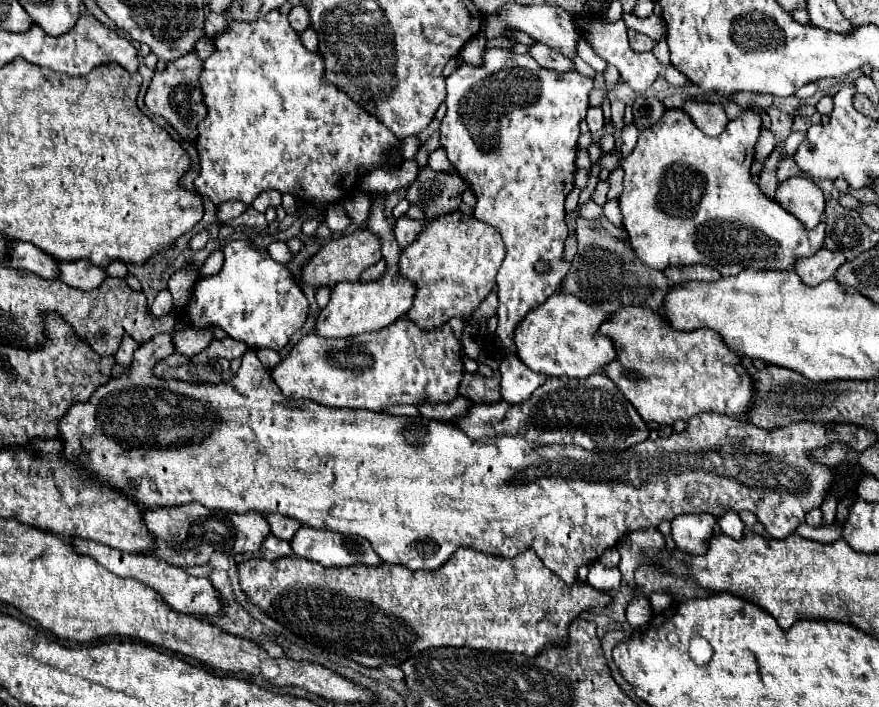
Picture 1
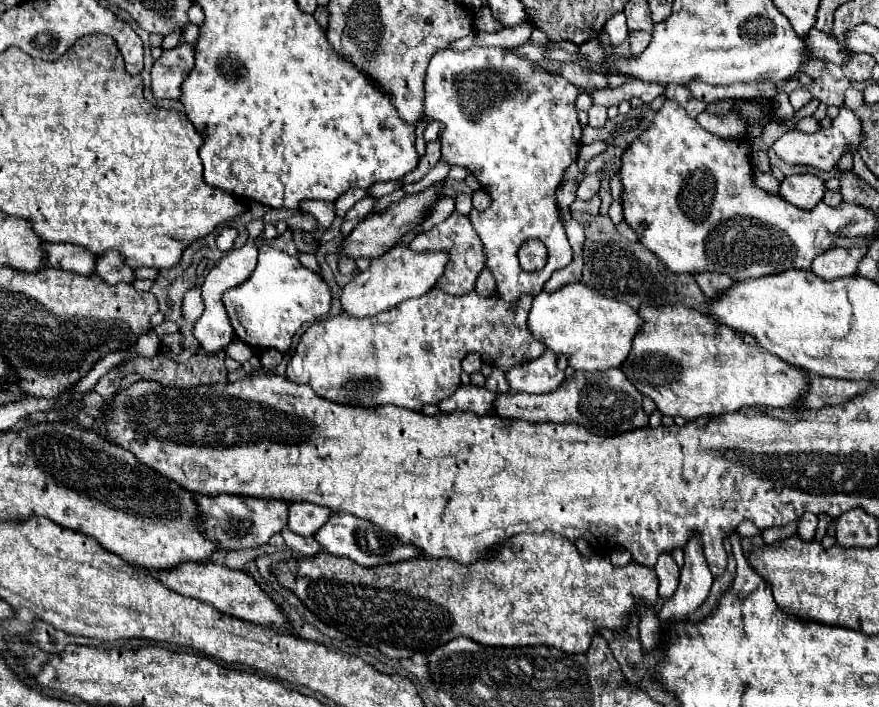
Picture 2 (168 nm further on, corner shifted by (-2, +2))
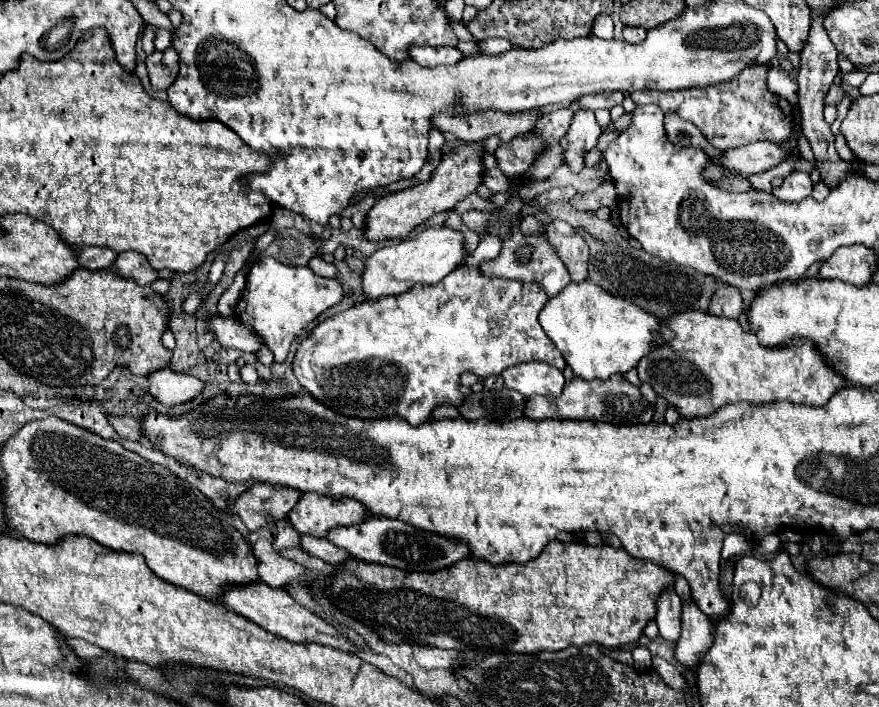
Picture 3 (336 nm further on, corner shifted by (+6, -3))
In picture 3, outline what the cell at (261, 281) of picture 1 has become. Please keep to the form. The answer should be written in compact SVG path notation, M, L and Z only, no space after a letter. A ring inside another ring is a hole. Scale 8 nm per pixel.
M260 256L246 278L242 300L236 306L238 318L252 330L256 330L264 344L272 350L276 362L284 362L290 344L316 320L324 310L338 304L344 298L344 288L336 278L316 276L308 266L286 266L272 256Z

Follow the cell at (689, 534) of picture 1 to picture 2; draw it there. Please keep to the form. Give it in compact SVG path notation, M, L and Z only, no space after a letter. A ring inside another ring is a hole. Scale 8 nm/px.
M694 533L684 545L684 567L680 571L680 583L674 595L664 601L660 609L660 621L688 619L706 599L712 581L714 579L702 551L702 541Z

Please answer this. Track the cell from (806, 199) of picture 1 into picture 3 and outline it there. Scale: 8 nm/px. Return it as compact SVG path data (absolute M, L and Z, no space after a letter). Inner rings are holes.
M790 172L784 178L784 184L778 190L772 190L772 194L784 202L800 202L812 192L812 180L808 172Z

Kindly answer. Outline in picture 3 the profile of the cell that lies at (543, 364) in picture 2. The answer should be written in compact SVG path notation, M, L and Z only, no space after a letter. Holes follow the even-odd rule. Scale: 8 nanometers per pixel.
M526 362L506 368L502 372L504 384L524 396L560 396L564 388L564 376L558 368L546 362Z

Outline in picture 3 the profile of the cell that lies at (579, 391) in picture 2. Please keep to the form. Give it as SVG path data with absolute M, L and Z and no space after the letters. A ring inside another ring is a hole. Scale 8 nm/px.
M612 376L608 380L582 380L574 378L564 386L564 392L558 398L544 398L544 396L532 396L528 398L528 410L526 416L534 420L542 418L576 418L576 420L604 420L614 424L638 424L638 422L652 422L654 416L654 404L648 402L644 396L640 398L640 388L632 386L624 376Z

